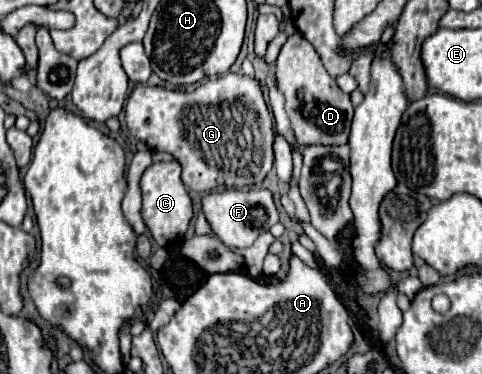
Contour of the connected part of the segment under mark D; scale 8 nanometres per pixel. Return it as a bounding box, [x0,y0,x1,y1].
[275,32,353,146]

